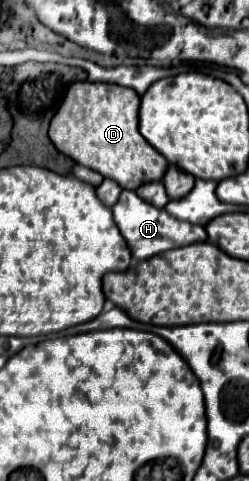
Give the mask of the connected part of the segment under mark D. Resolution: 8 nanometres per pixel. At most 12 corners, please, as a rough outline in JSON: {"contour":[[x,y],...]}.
{"contour":[[73,83],[51,119],[63,155],[123,189],[169,163],[129,87]]}

